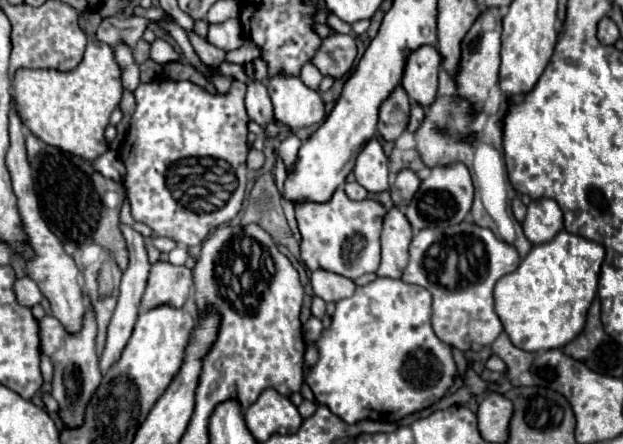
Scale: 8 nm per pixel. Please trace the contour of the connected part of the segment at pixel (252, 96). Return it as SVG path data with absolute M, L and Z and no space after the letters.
M252 62L244 64L244 74L248 76L248 90L246 90L246 112L250 116L250 120L254 120L256 124L266 128L268 136L276 136L280 132L276 120L274 120L274 112L272 112L272 102L270 96L266 92L266 86L254 78L254 66Z

